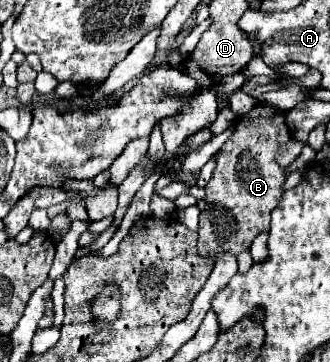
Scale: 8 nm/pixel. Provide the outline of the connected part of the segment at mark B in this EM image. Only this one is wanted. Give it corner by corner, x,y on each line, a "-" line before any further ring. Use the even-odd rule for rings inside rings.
256,105
250,113
236,121
236,131
220,149
216,171
206,185
206,209
200,213
198,229
198,251
204,257
218,259
222,253
238,255
250,249
250,243
256,235
260,235
262,231
270,231
270,213
278,205
284,191
282,185
286,181
284,169
278,169
276,153
286,141
290,141
290,129
286,129
286,115
270,105

